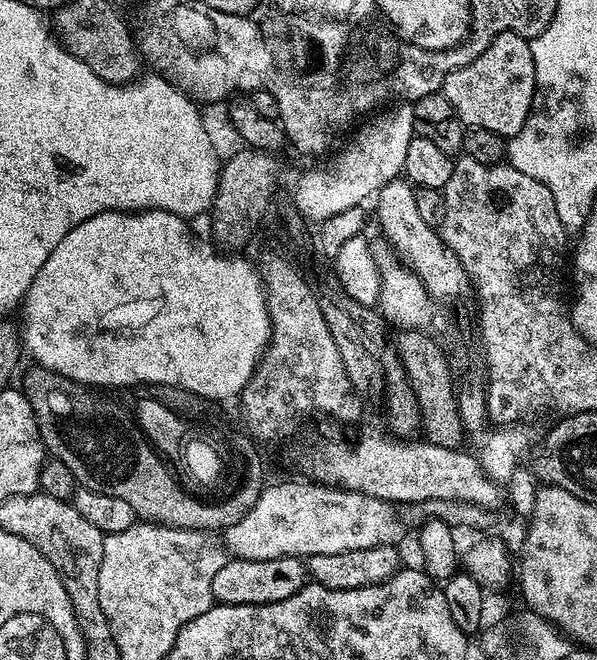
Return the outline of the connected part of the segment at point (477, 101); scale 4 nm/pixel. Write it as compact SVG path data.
M513 32L495 36L478 58L447 76L442 89L442 95L469 129L490 130L505 138L516 136L522 130L535 93L534 54L529 37Z

